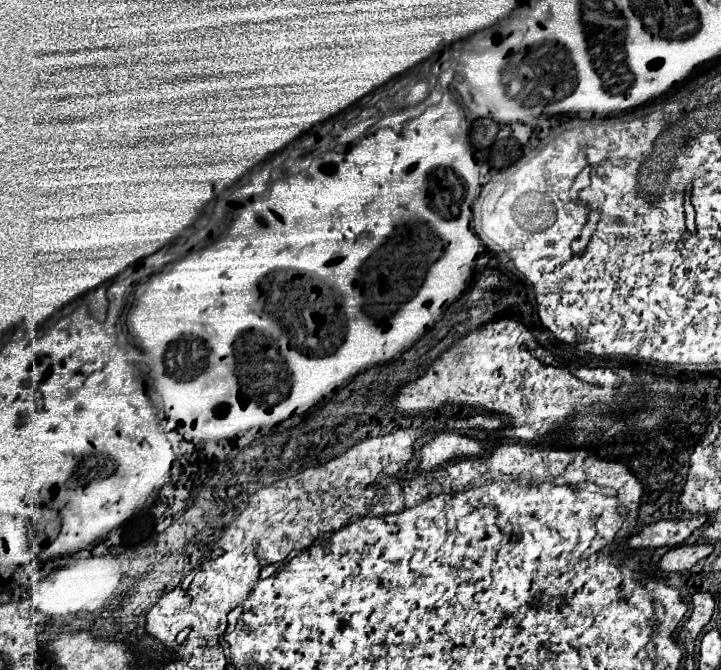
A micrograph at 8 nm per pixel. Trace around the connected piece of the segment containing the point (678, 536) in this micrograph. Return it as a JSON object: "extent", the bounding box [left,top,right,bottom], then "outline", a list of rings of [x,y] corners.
{"extent":[627,518,703,550],"outline":[[[691,518],[691,520],[659,520],[637,534],[627,538],[627,546],[631,550],[641,548],[671,548],[681,544],[693,530],[697,530],[703,524],[703,518]]]}

